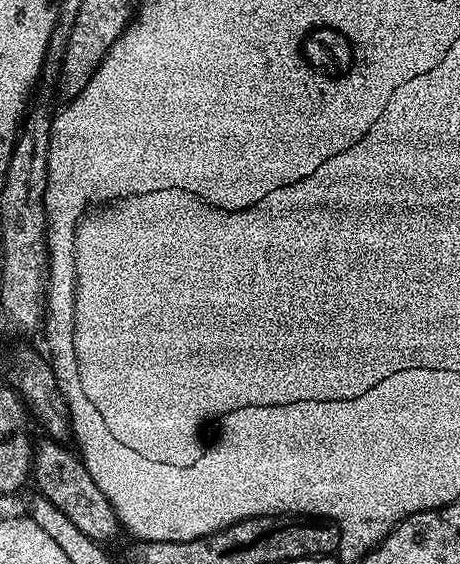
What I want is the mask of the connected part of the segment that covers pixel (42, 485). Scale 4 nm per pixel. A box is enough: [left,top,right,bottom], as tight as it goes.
[32,441,120,545]

